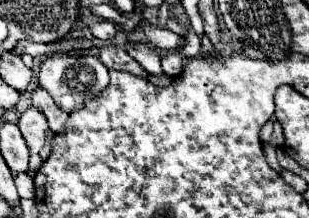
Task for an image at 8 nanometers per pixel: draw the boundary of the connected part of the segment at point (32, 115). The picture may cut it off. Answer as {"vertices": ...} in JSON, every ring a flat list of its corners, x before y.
{"vertices":[[29,108,21,114,19,118,19,130,27,142,30,151,29,170,37,172,41,167,43,160,39,156,39,150,45,144,45,132,49,130,45,116,37,108]]}

